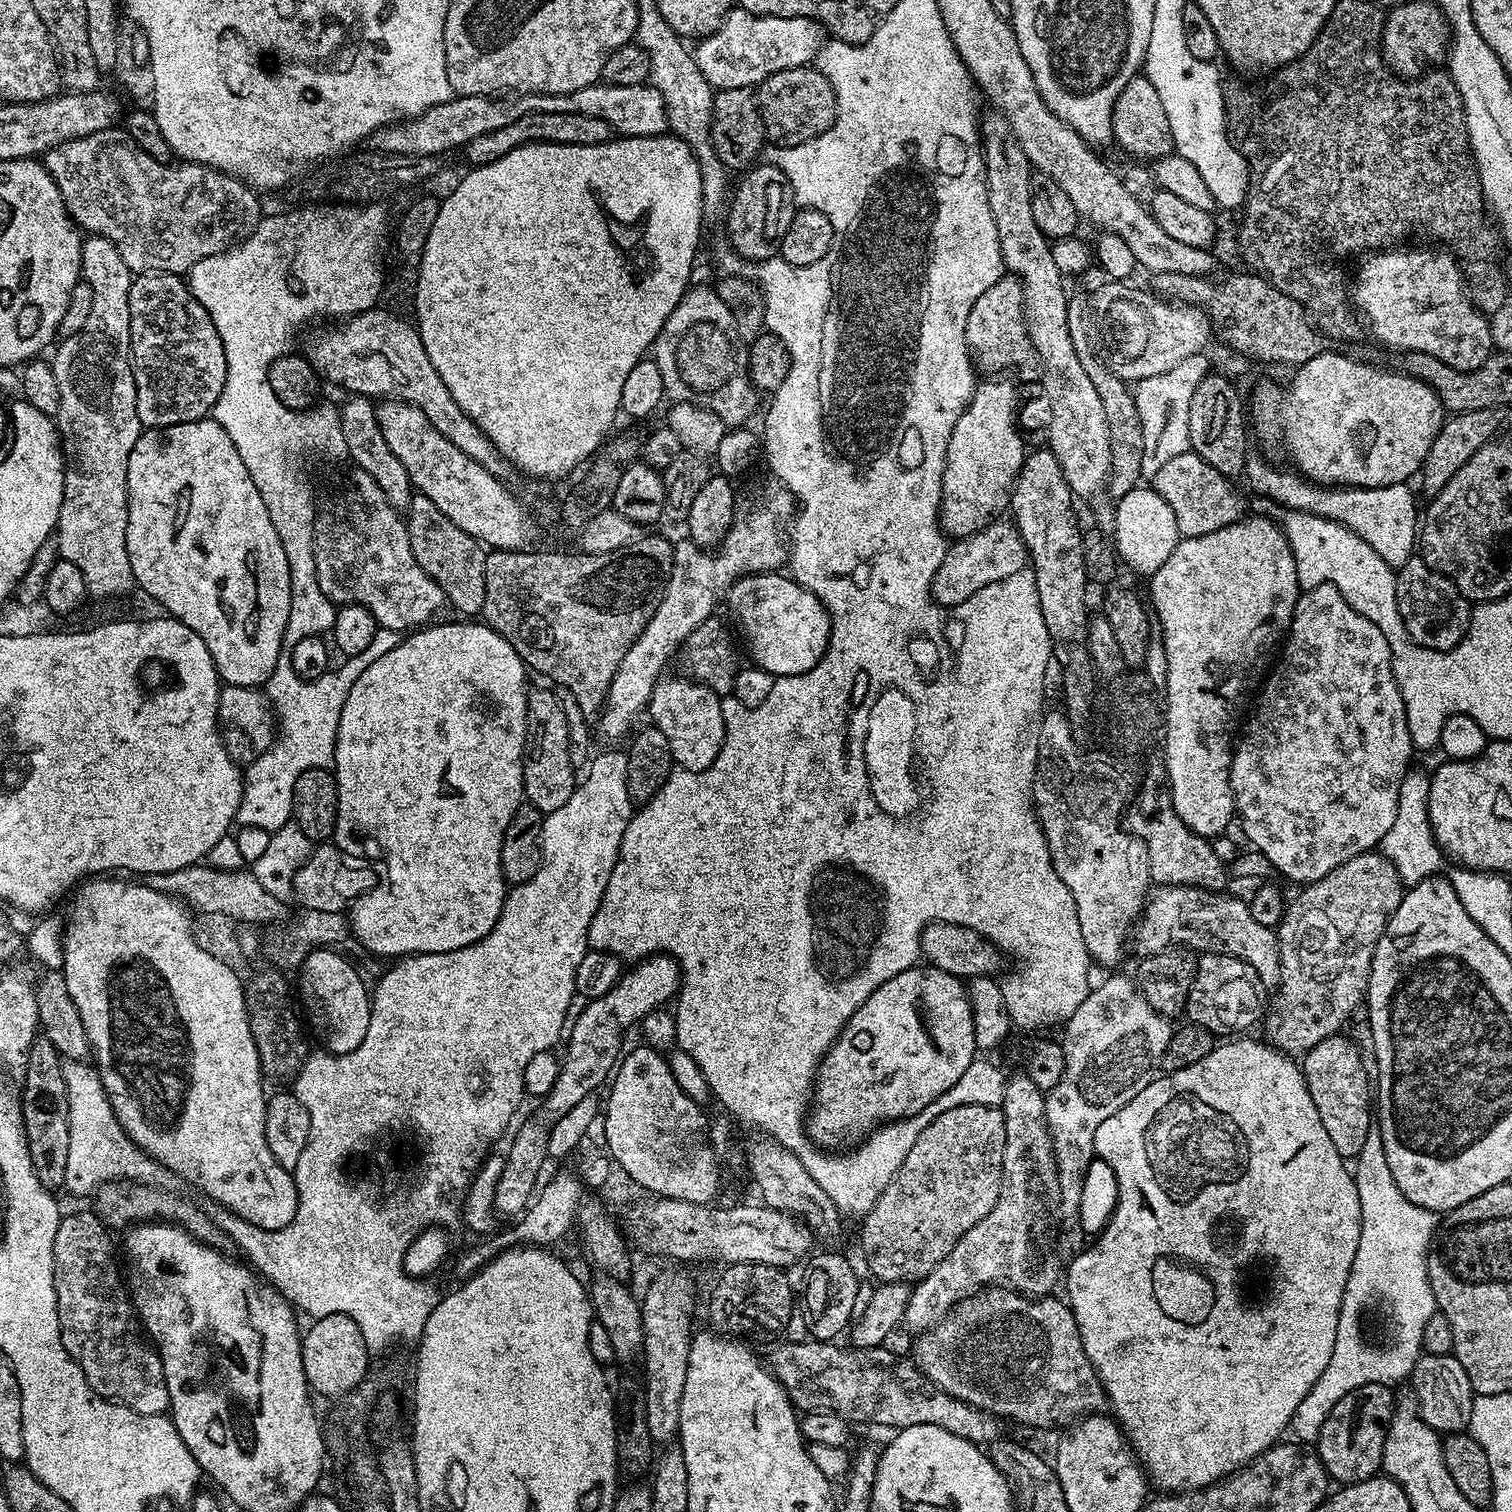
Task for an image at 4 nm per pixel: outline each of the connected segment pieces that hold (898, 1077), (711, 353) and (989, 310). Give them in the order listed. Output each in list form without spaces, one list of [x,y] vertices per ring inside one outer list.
[[[917,966],[894,974],[846,1022],[840,1036],[820,1060],[806,1131],[813,1144],[824,1150],[840,1150],[847,1140],[859,1142],[869,1132],[889,1122],[905,1120],[926,1110],[930,1102],[949,1095],[952,1087],[977,1059],[974,1018],[965,981],[931,966]]]
[[[691,287],[674,306],[654,345],[654,359],[662,372],[664,395],[669,401],[696,404],[712,411],[727,426],[744,426],[756,412],[758,389],[748,377],[748,349],[736,328],[736,319],[715,290]]]
[[[1001,276],[982,298],[978,298],[978,302],[974,302],[970,318],[966,318],[966,346],[973,365],[981,373],[1004,374],[1007,368],[1016,367],[1022,379],[1039,381],[1040,359],[1024,321],[1024,287],[1015,276]]]

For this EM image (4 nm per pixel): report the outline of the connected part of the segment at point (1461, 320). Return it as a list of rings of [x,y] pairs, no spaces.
[[[1404,246],[1399,250],[1372,250],[1361,260],[1364,261],[1356,268],[1356,281],[1354,281],[1353,284],[1351,281],[1350,284],[1350,304],[1358,313],[1359,319],[1363,321],[1363,323],[1364,320],[1368,323],[1369,334],[1372,335],[1382,347],[1393,348],[1397,354],[1403,354],[1405,352],[1432,354],[1434,358],[1438,358],[1438,362],[1446,362],[1446,366],[1454,366],[1454,370],[1462,370],[1463,372],[1478,370],[1478,366],[1482,366],[1482,362],[1486,362],[1486,358],[1493,355],[1492,335],[1490,334],[1490,326],[1488,325],[1489,317],[1485,315],[1485,313],[1478,311],[1478,309],[1472,305],[1471,295],[1466,291],[1466,277],[1461,265],[1458,263],[1457,257],[1453,255],[1451,251],[1441,250],[1436,246]]]

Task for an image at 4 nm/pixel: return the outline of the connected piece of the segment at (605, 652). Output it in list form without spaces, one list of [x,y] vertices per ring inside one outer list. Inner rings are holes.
[[[644,534],[633,544],[606,554],[590,552],[575,556],[572,552],[489,551],[483,619],[489,628],[514,646],[533,673],[541,672],[553,680],[553,685],[561,684],[576,699],[582,715],[595,717],[605,707],[608,687],[622,658],[626,658],[626,652],[644,633],[652,617],[654,604],[651,599],[648,601],[648,592],[663,589],[672,566],[673,547],[671,539]]]

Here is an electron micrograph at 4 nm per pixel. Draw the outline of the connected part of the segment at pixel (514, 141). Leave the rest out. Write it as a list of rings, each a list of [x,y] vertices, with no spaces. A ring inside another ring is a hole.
[[[531,112],[522,114],[515,122],[509,122],[499,130],[490,130],[490,134],[481,134],[474,138],[474,142],[464,145],[462,155],[469,160],[469,165],[489,164],[502,154],[510,154],[510,150],[518,150],[527,144],[604,144],[613,139],[612,127],[602,118],[590,118],[586,114],[574,114],[573,112]]]

